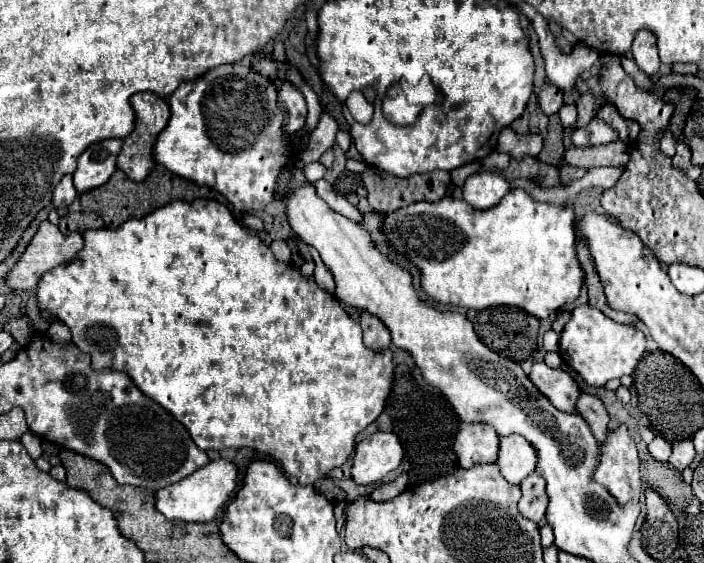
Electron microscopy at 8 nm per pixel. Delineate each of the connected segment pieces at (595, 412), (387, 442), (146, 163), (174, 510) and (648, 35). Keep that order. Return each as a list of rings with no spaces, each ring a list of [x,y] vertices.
[[[582,393],[580,401],[578,401],[578,411],[586,419],[586,423],[590,425],[594,437],[600,439],[600,443],[602,443],[608,435],[608,421],[610,421],[610,415],[608,415],[606,407],[602,405],[602,401],[594,395]]]
[[[378,431],[356,445],[352,455],[352,479],[358,485],[370,485],[384,479],[402,461],[402,445],[394,433]]]
[[[136,93],[130,97],[130,103],[134,107],[134,115],[136,115],[136,127],[134,131],[124,139],[122,143],[122,151],[118,155],[118,167],[134,181],[142,181],[150,169],[154,167],[154,159],[152,159],[152,145],[156,141],[156,137],[160,135],[160,131],[166,127],[168,119],[170,119],[170,107],[168,101],[154,95],[154,93]]]
[[[224,459],[210,461],[202,469],[196,469],[196,473],[184,477],[182,481],[156,489],[154,493],[156,509],[170,521],[176,521],[176,519],[198,521],[198,523],[214,521],[218,519],[218,513],[222,511],[222,507],[230,501],[230,497],[236,491],[236,477],[238,477],[238,471],[234,463],[224,461]]]
[[[638,31],[636,33],[636,39],[632,43],[632,55],[638,63],[638,67],[654,77],[658,73],[658,67],[660,67],[660,57],[658,57],[658,47],[656,47],[656,35],[652,35],[652,31]]]

